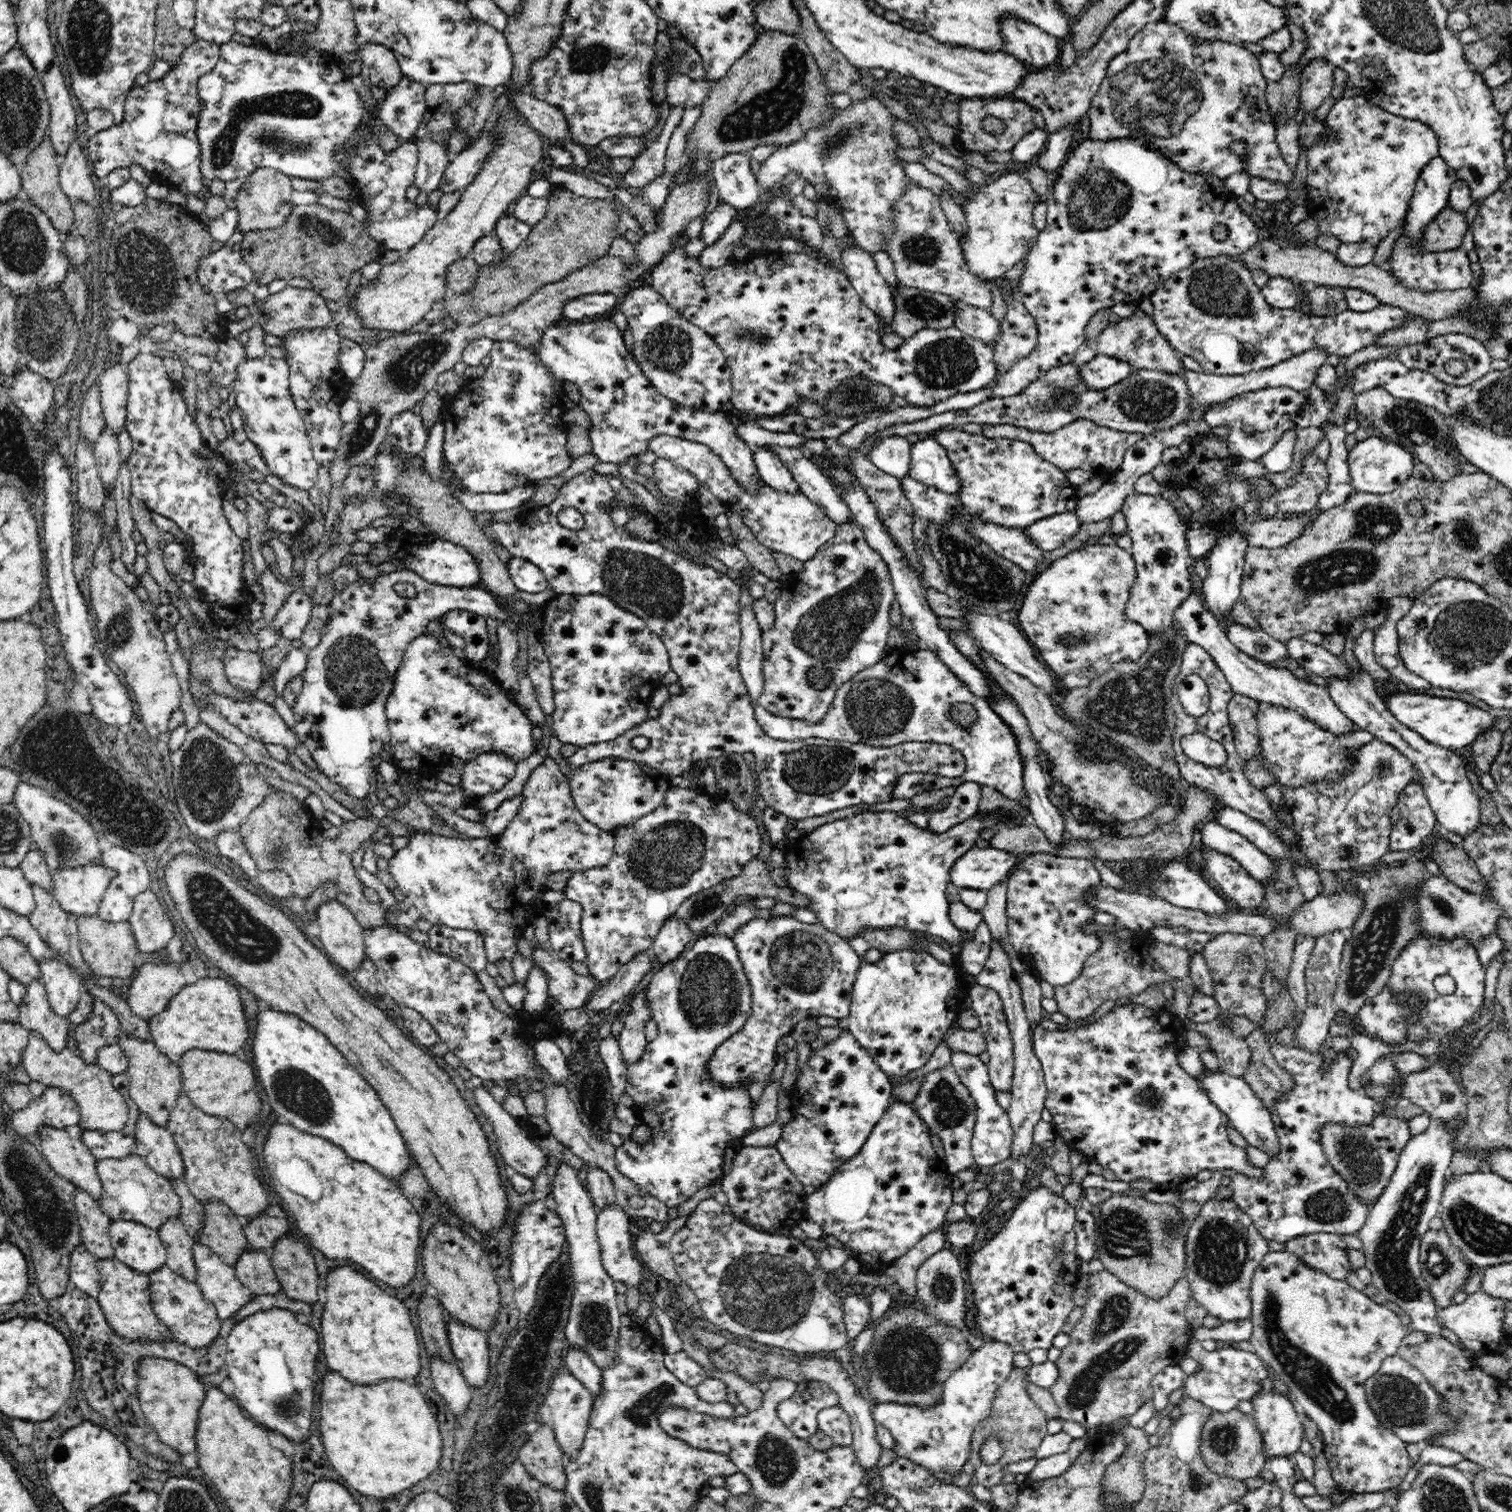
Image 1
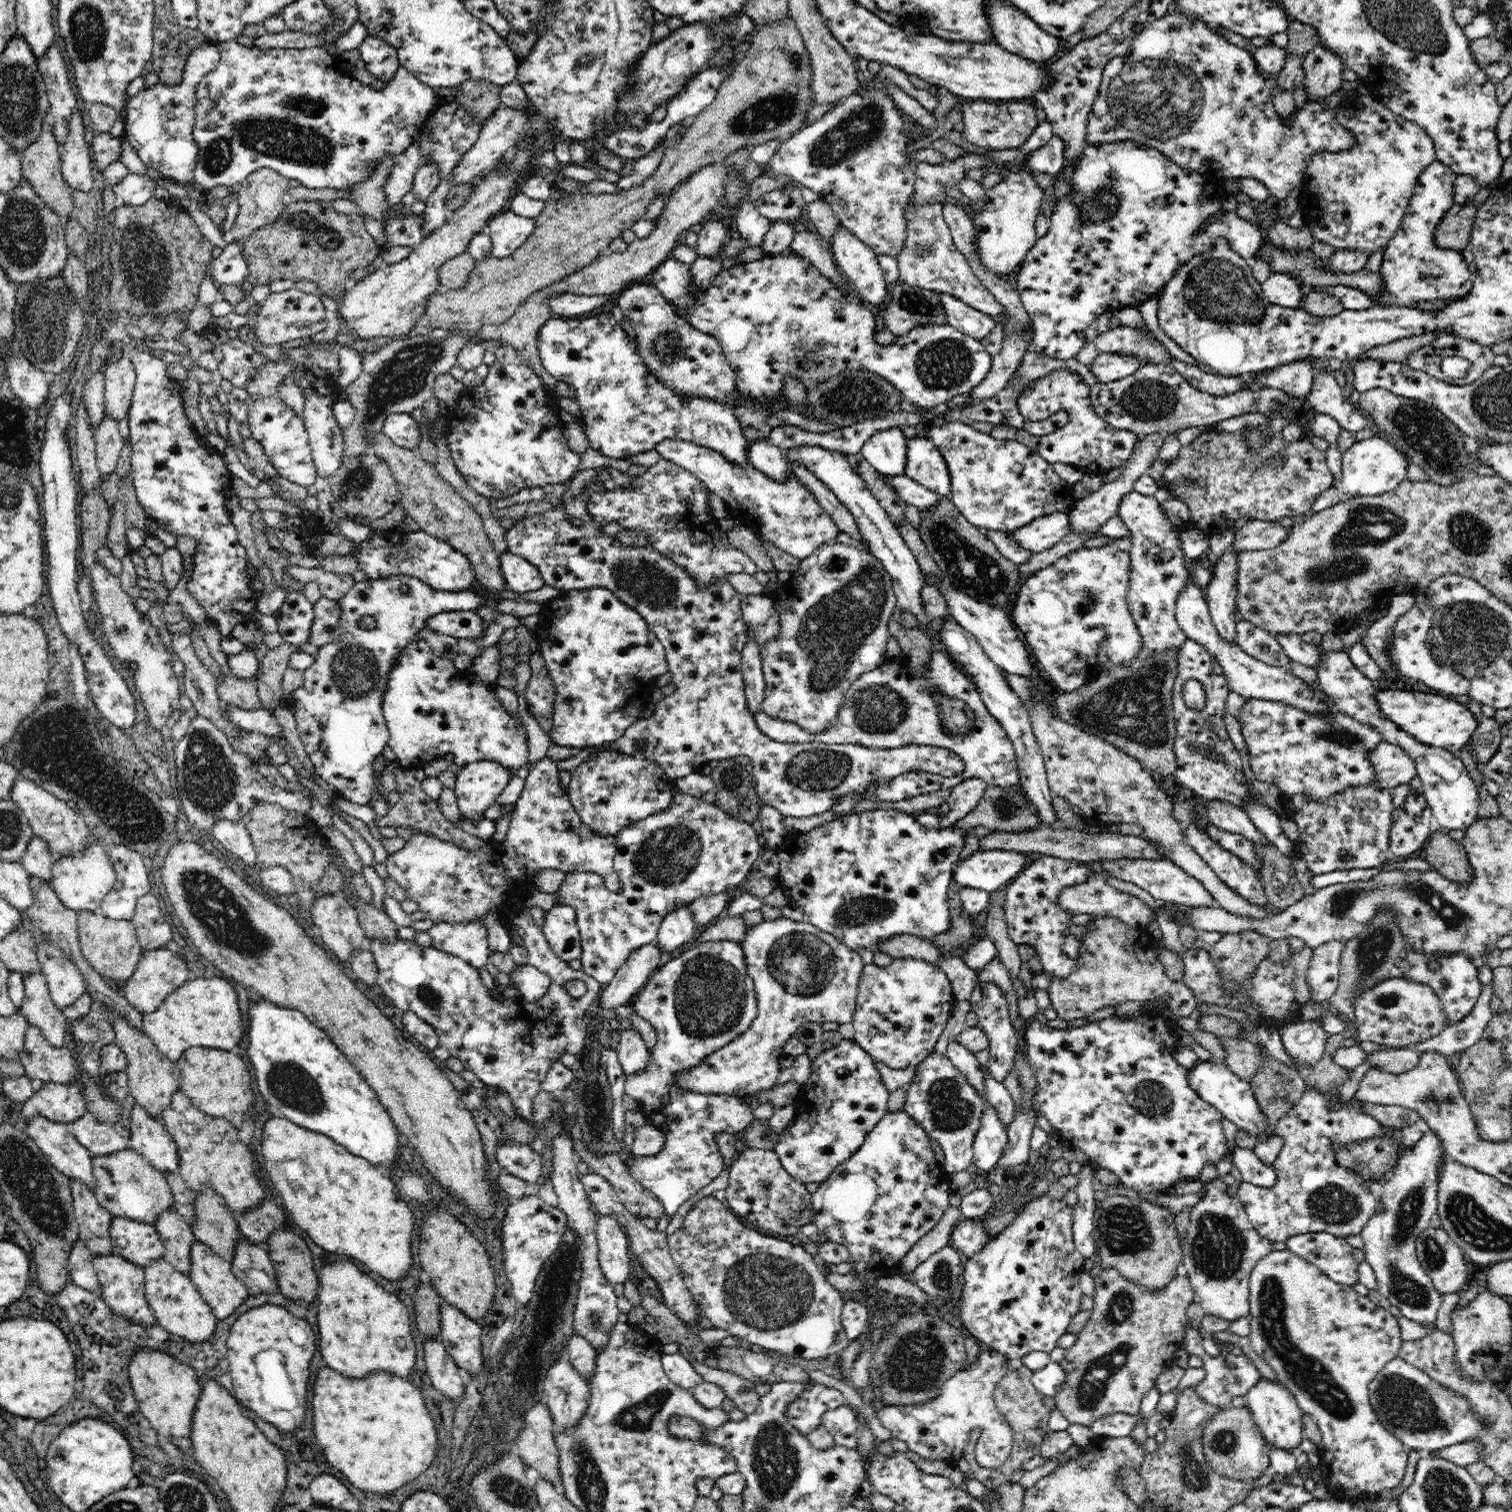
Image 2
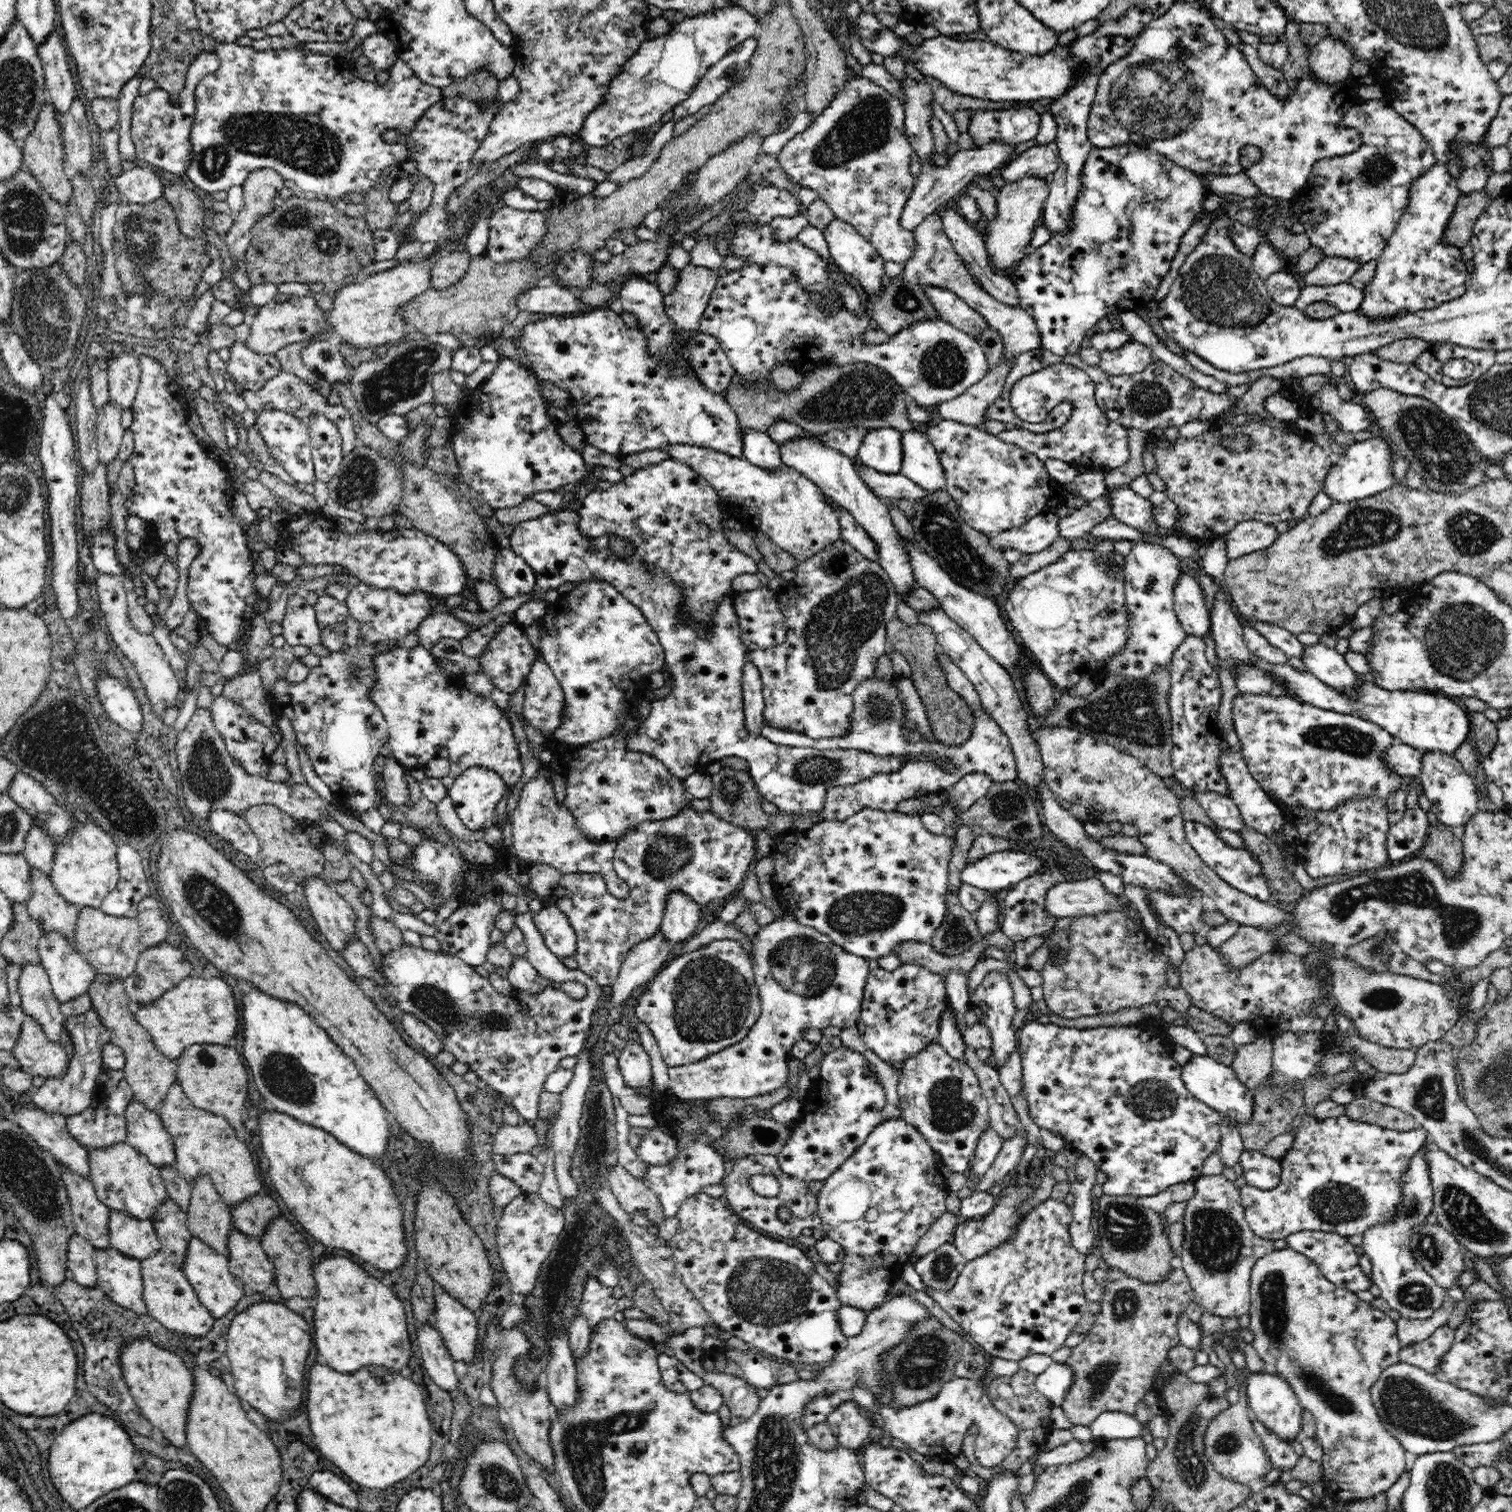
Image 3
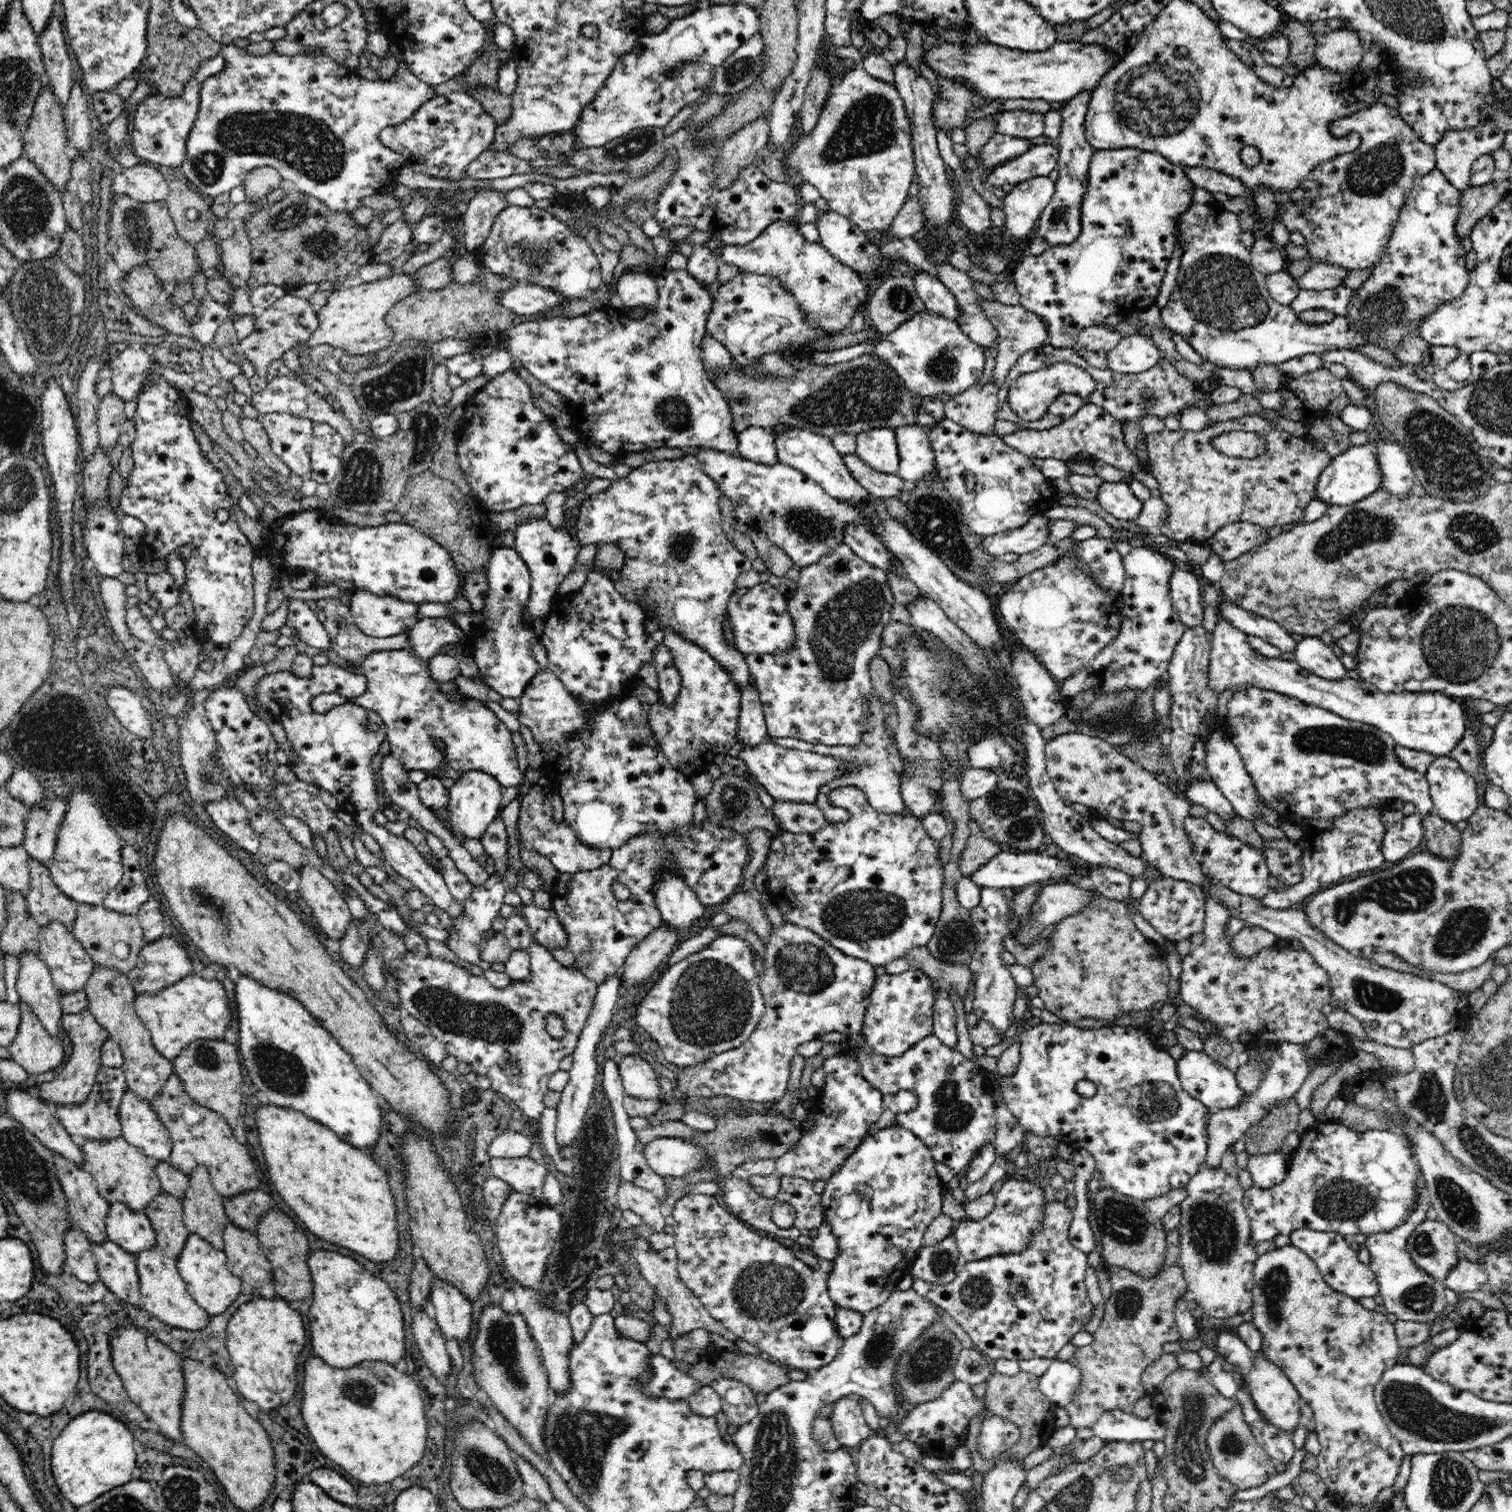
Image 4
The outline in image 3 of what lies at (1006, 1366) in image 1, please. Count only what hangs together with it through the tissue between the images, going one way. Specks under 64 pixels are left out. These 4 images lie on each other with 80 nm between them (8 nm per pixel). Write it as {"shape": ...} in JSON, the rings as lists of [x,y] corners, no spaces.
{"shape":[[[958,1378],[945,1382],[940,1392],[929,1401],[915,1404],[903,1409],[894,1409],[890,1404],[882,1404],[877,1417],[881,1421],[881,1426],[894,1438],[908,1443],[909,1448],[934,1459],[941,1459],[952,1462],[962,1452],[964,1434],[970,1426],[978,1426],[978,1435],[975,1440],[975,1456],[982,1466],[995,1467],[1000,1464],[1016,1446],[1018,1440],[1018,1427],[1005,1415],[997,1411],[987,1395],[988,1384],[982,1385],[982,1379],[970,1380],[969,1378]]]}

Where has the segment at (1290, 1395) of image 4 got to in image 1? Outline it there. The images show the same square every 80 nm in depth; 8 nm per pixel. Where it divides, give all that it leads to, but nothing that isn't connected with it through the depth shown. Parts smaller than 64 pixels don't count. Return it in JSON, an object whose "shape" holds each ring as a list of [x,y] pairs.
{"shape":[[[1283,1393],[1258,1394],[1252,1401],[1252,1415],[1262,1433],[1266,1460],[1298,1452],[1303,1437],[1303,1414]]]}

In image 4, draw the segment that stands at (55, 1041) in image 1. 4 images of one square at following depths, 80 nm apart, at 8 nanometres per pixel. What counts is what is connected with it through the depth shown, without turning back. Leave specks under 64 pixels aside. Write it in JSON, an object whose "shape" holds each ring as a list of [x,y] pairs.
{"shape":[[[24,951],[19,956],[16,988],[20,1000],[38,1016],[48,1033],[56,1037],[63,1015],[60,994],[54,986],[48,965],[39,955]]]}

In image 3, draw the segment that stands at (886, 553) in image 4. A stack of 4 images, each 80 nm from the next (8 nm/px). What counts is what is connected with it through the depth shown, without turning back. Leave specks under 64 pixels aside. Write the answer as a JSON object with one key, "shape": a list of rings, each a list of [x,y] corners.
{"shape":[[[826,497],[826,503],[830,503],[836,511],[838,511],[838,521],[840,521],[840,534],[845,542],[849,542],[852,546],[856,546],[866,558],[878,561],[878,547],[868,535],[868,531],[864,530],[854,518],[850,511],[846,511],[842,506],[835,504],[834,500]]]}

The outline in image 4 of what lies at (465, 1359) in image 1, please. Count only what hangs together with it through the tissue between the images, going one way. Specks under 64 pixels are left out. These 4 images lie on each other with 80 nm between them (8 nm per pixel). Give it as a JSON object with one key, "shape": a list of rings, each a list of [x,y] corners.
{"shape":[[[433,1278],[428,1302],[430,1312],[444,1338],[455,1338],[459,1345],[472,1332],[472,1303],[448,1281]]]}

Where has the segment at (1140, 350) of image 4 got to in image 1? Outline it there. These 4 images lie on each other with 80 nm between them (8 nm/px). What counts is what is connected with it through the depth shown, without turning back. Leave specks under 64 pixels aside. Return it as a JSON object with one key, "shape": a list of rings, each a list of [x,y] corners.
{"shape":[[[1098,353],[1078,369],[1080,381],[1084,383],[1085,388],[1095,392],[1104,392],[1109,386],[1122,382],[1133,372],[1133,368],[1126,364],[1126,361],[1102,353]]]}

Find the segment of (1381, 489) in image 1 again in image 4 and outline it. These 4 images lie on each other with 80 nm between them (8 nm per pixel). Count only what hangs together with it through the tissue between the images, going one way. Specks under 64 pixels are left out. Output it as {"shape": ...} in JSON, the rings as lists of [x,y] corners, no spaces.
{"shape":[[[1373,438],[1362,446],[1350,446],[1335,456],[1318,477],[1315,498],[1321,498],[1327,506],[1354,504],[1381,488],[1381,463]]]}

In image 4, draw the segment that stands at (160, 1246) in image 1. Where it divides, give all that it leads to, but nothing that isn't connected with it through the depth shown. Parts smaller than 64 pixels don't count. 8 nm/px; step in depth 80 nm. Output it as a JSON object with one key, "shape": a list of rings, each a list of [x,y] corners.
{"shape":[[[114,1202],[106,1218],[107,1240],[135,1256],[157,1244],[156,1233],[146,1213],[133,1212]]]}

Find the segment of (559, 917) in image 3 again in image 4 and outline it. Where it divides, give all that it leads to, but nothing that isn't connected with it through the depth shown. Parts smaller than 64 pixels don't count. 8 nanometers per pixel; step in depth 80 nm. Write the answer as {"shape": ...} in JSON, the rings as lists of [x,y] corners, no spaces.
{"shape":[[[505,903],[500,906],[499,914],[503,918],[514,914],[523,915],[537,943],[546,948],[567,946],[567,934],[554,908],[542,909],[532,903],[513,907]]]}

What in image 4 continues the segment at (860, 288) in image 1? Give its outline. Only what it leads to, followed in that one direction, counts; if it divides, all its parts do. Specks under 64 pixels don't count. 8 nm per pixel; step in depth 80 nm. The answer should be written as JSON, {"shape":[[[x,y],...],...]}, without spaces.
{"shape":[[[828,209],[817,215],[821,246],[843,265],[867,277],[874,274],[883,259],[881,250],[850,219]]]}

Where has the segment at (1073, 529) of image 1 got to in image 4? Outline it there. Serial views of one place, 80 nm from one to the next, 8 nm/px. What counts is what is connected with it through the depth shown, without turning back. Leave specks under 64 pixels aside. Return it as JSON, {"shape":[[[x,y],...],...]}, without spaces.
{"shape":[[[1034,515],[1024,526],[1016,530],[1007,530],[992,536],[982,537],[979,547],[986,553],[1002,558],[1005,554],[1019,555],[1038,550],[1045,545],[1049,535],[1049,518],[1046,515]]]}

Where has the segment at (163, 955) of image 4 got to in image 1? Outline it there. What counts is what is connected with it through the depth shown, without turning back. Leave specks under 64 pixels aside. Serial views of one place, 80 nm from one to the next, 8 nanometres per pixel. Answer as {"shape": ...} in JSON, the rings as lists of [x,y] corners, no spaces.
{"shape":[[[144,964],[128,985],[124,999],[135,1016],[148,1022],[164,1012],[172,998],[186,985],[180,966]]]}

